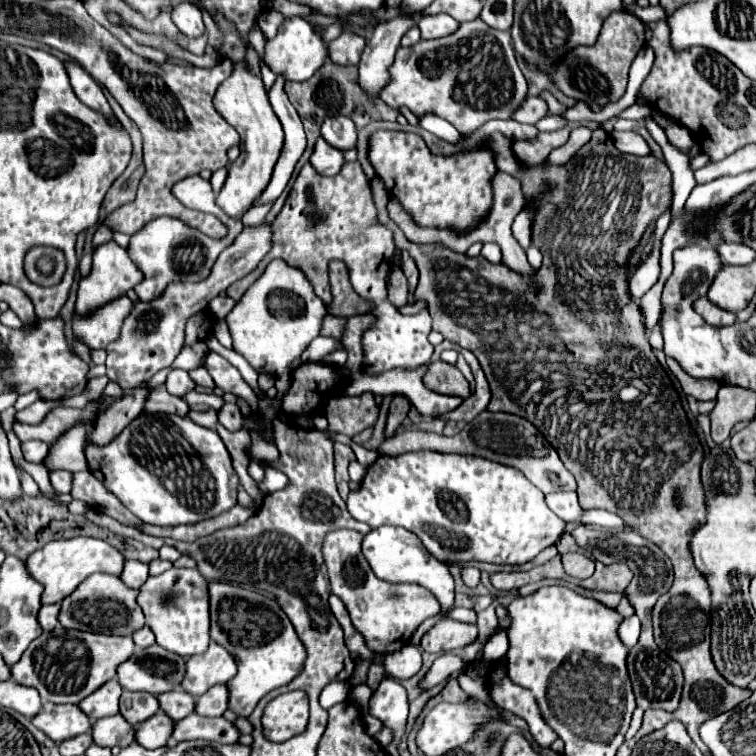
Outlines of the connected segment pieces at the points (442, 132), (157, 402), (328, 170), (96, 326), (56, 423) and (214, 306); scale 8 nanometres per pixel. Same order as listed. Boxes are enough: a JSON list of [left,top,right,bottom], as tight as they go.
[[420,114,460,144],[146,388,190,418],[310,138,344,176],[74,296,132,348],[12,398,104,446],[208,295,236,320]]

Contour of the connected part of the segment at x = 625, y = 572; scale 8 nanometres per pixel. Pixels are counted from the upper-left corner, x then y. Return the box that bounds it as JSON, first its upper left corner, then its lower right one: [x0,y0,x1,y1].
[582,562,633,592]

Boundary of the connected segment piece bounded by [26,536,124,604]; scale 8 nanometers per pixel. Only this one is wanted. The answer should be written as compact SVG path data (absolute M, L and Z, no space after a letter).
M78 536L78 538L54 540L54 542L46 544L38 552L34 552L26 564L28 564L30 574L38 582L44 584L42 602L54 604L54 602L62 602L68 594L72 594L78 588L78 584L82 584L82 580L86 580L94 572L108 572L108 574L120 576L122 568L124 568L124 554L120 550L116 550L114 546L106 544L104 540Z

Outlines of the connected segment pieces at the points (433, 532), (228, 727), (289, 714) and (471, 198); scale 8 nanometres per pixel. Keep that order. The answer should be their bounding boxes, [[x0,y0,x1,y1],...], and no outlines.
[[346,452,564,564],[172,714,240,744],[262,690,309,742],[368,132,498,230]]

